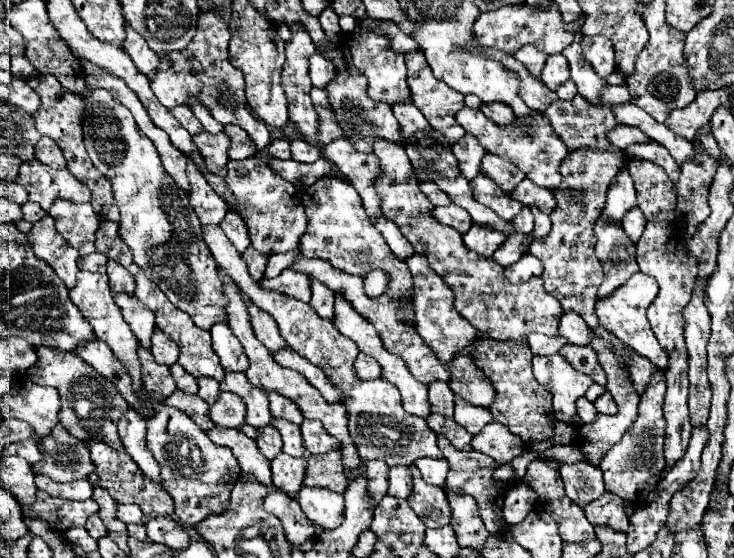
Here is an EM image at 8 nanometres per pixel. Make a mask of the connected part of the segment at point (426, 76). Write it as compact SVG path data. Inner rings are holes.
M408 53L406 67L408 67L408 87L410 87L410 93L412 93L412 103L422 111L422 115L428 119L432 129L444 133L444 137L448 139L448 145L452 147L452 143L456 143L458 139L462 139L466 135L466 131L456 123L456 119L452 115L452 113L456 113L464 107L464 95L456 93L446 83L440 83L432 75L432 69L428 67L428 61L424 59L422 53Z

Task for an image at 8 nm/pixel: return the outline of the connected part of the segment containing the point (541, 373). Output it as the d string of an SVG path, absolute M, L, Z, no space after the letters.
M560 353L548 357L534 357L534 377L552 393L556 419L566 421L574 427L582 425L580 417L576 415L574 403L592 385L592 379L576 371Z

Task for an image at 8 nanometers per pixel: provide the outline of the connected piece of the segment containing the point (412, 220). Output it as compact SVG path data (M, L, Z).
M376 139L374 153L380 161L380 177L376 177L374 187L382 199L382 213L398 225L400 233L414 245L414 251L426 255L430 267L452 287L454 307L468 323L496 341L524 341L530 333L558 333L562 307L550 293L546 293L542 277L532 277L530 281L516 285L508 283L502 273L504 267L468 251L456 229L430 217L434 205L420 193L412 163L402 145Z

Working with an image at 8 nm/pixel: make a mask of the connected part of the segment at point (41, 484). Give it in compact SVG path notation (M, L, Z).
M36 475L36 487L46 491L52 497L64 497L72 501L84 501L92 497L92 485L84 481L70 481L70 483L56 483L44 475Z

